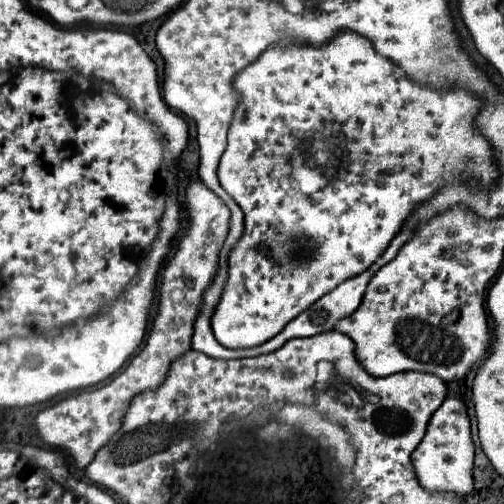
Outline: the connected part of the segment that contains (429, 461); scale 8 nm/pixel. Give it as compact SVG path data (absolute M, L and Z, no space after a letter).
M447 396L439 410L433 414L427 434L411 454L415 476L427 492L453 492L467 496L473 492L473 440L469 430L467 408L459 398Z

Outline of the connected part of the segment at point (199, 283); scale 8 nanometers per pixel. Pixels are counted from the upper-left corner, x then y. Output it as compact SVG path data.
M195 180L187 190L187 210L191 216L191 228L181 238L179 248L173 258L169 258L163 278L161 278L161 296L159 296L159 314L153 320L151 334L147 338L145 348L129 362L123 374L117 374L105 386L81 392L77 396L69 396L43 412L37 414L35 426L43 438L53 448L65 450L71 462L77 468L87 468L95 454L113 438L113 434L121 428L121 420L131 404L131 400L141 394L159 388L165 382L171 364L191 350L193 324L199 316L203 294L211 286L217 268L219 268L219 252L229 234L229 208L221 202L211 190L203 186L203 182Z

